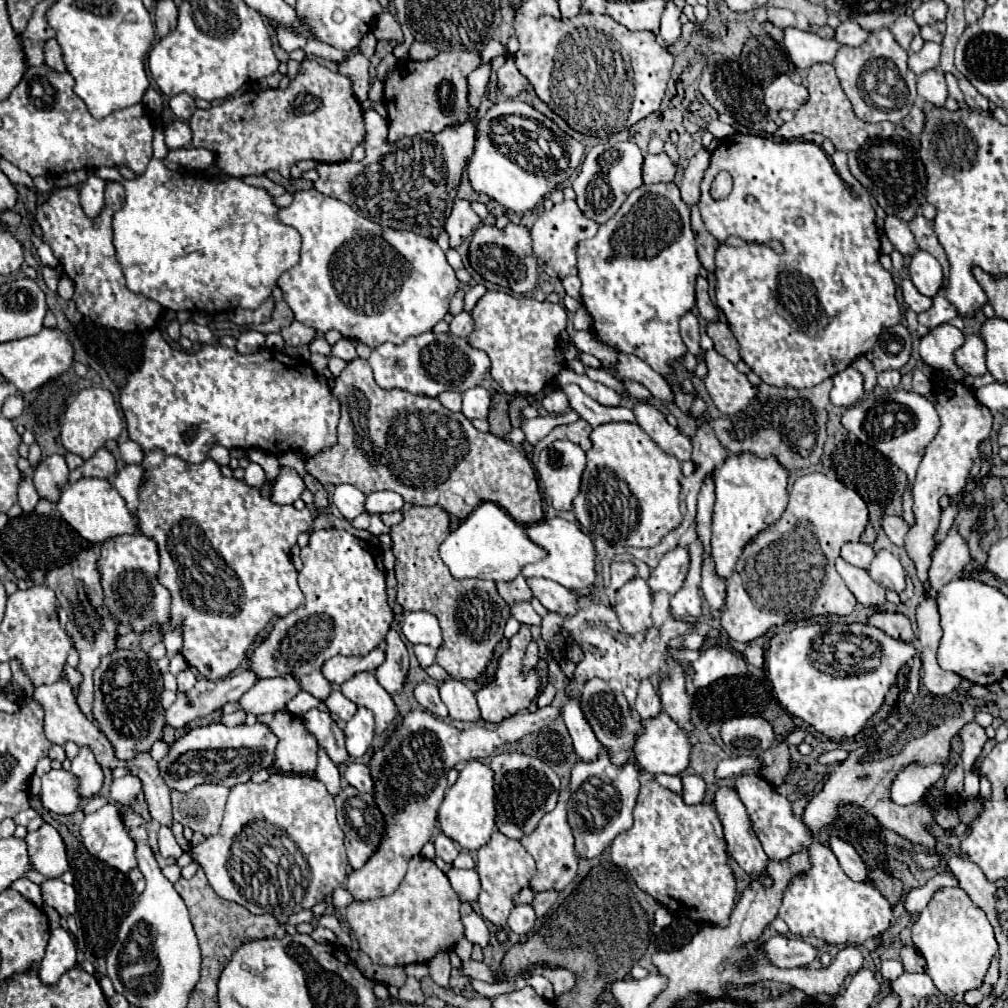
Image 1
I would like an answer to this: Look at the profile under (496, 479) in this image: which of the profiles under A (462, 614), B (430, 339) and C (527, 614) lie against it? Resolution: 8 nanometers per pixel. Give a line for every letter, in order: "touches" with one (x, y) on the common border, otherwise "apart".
A: touches (434, 504)
B: touches (396, 387)
C: apart

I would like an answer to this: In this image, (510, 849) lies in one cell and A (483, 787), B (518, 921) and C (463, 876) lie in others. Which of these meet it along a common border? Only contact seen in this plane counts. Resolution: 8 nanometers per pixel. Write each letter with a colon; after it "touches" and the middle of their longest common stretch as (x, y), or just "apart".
A: touches (486, 843)
B: touches (508, 915)
C: touches (479, 883)

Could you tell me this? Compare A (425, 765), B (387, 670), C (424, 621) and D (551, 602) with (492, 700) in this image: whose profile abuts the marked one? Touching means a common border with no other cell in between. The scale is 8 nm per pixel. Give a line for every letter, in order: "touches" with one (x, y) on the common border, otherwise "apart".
A: touches (513, 714)
B: apart
C: apart
D: apart

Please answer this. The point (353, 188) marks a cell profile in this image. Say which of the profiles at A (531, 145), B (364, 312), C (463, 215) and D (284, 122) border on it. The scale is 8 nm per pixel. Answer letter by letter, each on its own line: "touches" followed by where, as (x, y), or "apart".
A: touches (472, 154)
B: touches (370, 219)
C: touches (449, 214)
D: touches (333, 162)

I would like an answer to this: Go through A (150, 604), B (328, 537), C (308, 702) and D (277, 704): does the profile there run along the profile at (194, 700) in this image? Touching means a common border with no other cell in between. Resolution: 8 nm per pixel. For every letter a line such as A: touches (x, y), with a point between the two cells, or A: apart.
A: apart
B: touches (253, 671)
C: apart
D: touches (247, 690)

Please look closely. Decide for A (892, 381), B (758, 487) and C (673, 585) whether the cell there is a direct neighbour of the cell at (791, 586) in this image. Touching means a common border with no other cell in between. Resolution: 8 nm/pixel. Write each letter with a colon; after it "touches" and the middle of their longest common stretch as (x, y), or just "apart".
A: apart
B: touches (760, 531)
C: apart

